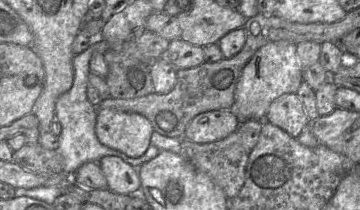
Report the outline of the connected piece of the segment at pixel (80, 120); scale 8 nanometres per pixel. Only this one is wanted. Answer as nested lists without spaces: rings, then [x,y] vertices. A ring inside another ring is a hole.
[[[98,37],[95,42],[84,52],[82,52],[79,55],[74,56],[73,58],[73,72],[74,72],[74,80],[73,85],[71,89],[64,94],[62,94],[56,101],[55,104],[55,120],[57,120],[61,125],[61,133],[58,137],[58,148],[56,149],[63,157],[63,173],[66,175],[73,175],[73,173],[83,164],[87,162],[95,162],[98,163],[103,157],[105,156],[117,156],[121,158],[124,162],[130,164],[134,168],[138,169],[139,167],[148,162],[149,160],[155,158],[159,153],[160,150],[155,147],[154,145],[150,145],[146,152],[138,157],[138,158],[131,158],[125,155],[124,153],[111,149],[103,144],[100,143],[98,140],[96,133],[95,133],[95,124],[96,124],[96,107],[90,104],[90,102],[87,99],[87,86],[89,84],[88,82],[88,76],[90,73],[89,69],[89,63],[92,55],[94,53],[101,53],[105,54],[110,49],[110,45],[108,42],[106,42],[102,37]]]

